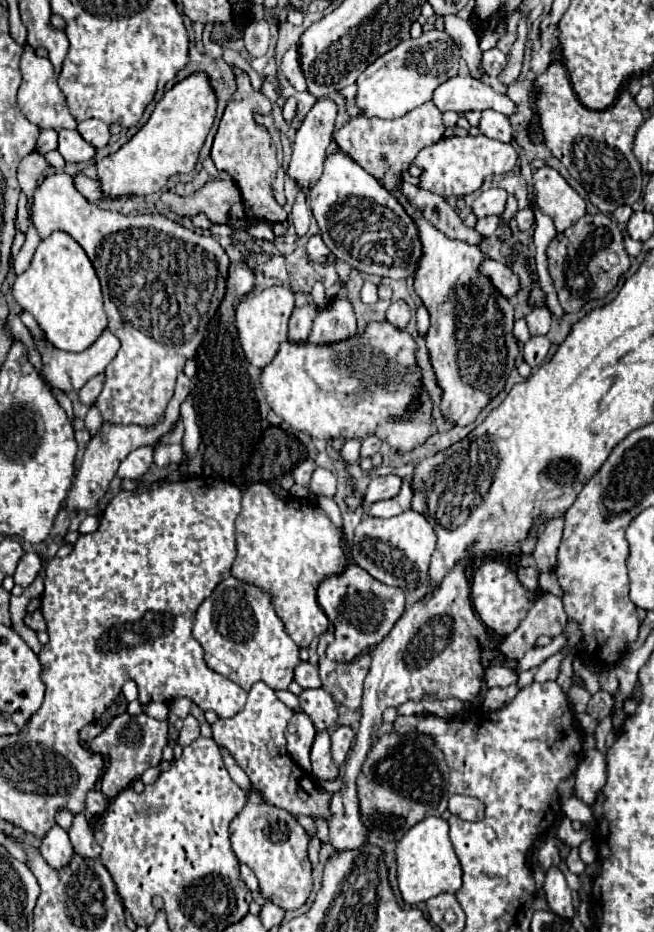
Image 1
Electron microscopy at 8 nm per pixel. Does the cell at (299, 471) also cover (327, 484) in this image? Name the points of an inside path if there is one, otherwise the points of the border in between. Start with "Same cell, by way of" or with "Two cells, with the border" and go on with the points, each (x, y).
Two cells, with the border (310, 490), (312, 474), (318, 467)

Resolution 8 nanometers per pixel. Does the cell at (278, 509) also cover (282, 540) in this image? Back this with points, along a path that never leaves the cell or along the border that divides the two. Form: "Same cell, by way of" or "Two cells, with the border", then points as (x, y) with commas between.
Same cell, by way of (280, 524)

